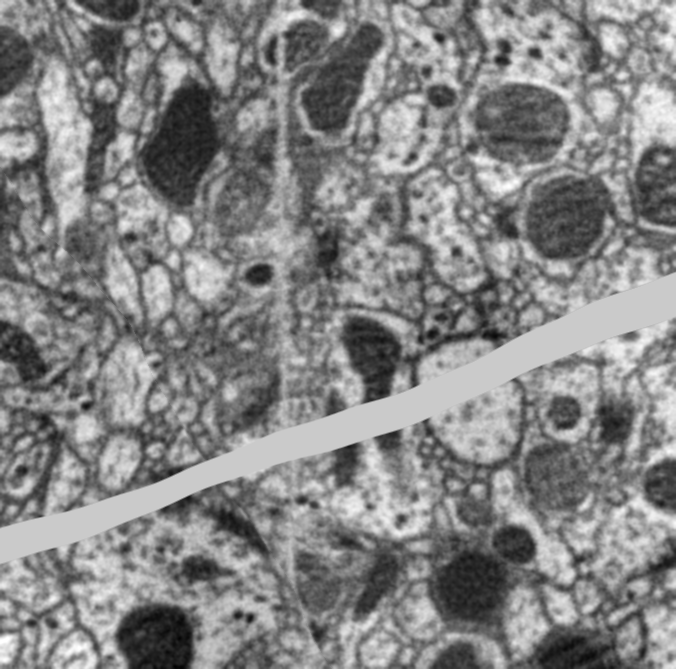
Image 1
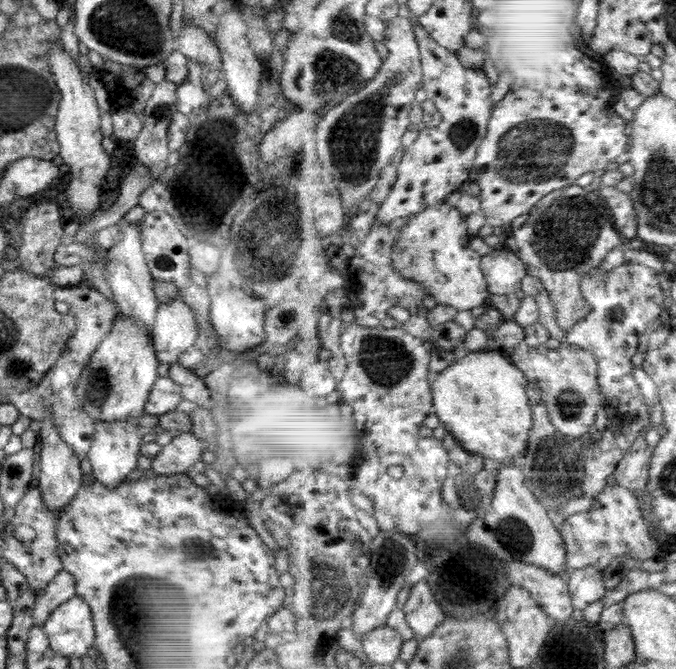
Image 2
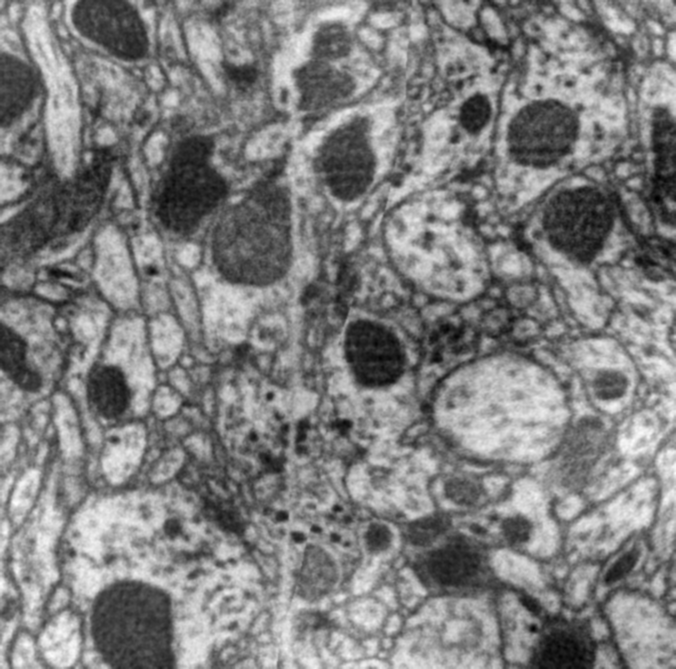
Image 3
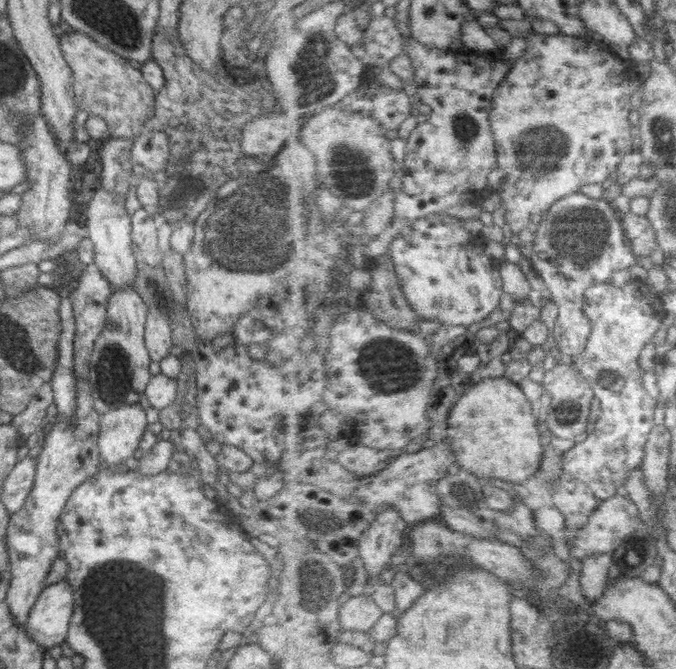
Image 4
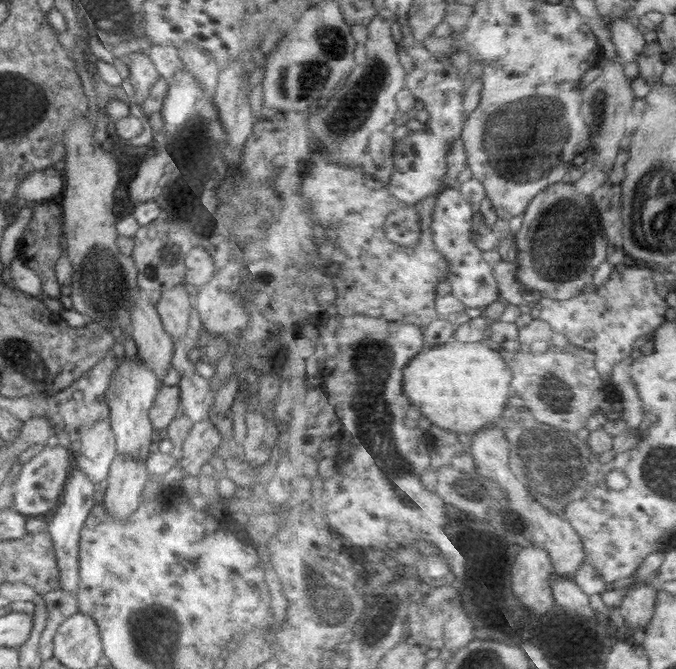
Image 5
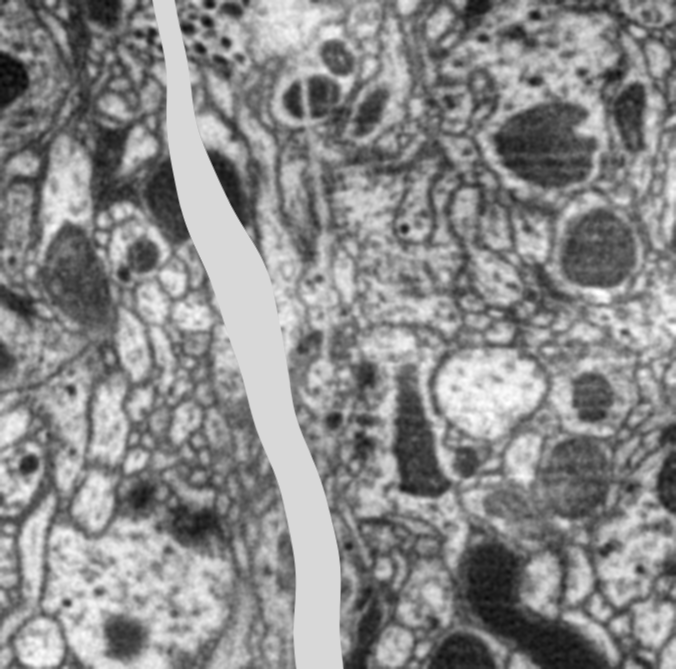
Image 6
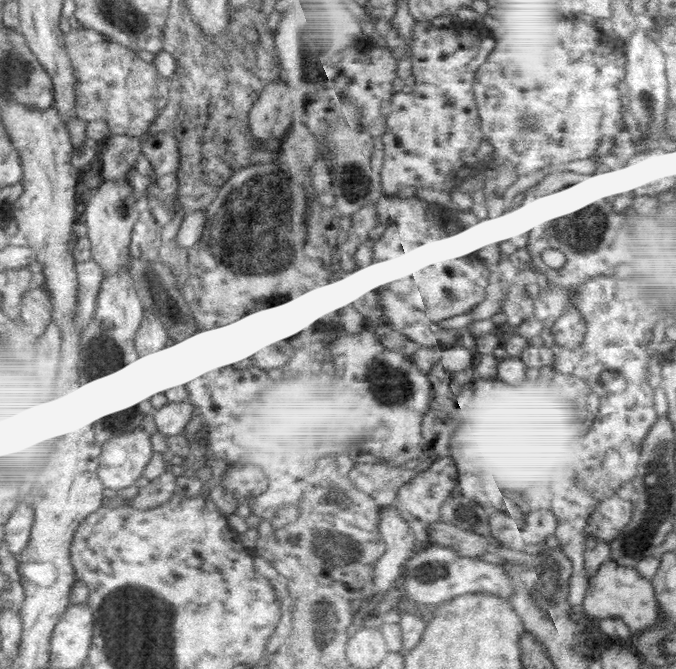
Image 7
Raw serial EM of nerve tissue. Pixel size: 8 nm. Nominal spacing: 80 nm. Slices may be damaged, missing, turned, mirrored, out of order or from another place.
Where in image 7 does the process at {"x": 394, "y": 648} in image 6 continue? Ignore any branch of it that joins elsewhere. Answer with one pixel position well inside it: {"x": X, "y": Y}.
{"x": 367, "y": 649}

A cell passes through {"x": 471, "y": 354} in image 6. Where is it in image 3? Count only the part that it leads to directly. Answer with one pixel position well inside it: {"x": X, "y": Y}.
{"x": 499, "y": 405}

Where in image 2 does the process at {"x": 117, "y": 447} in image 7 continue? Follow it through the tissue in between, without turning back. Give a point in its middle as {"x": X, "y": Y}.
{"x": 113, "y": 456}

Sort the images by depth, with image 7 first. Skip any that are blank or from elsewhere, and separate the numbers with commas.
7, 4, 3, 2, 1, 5, 6

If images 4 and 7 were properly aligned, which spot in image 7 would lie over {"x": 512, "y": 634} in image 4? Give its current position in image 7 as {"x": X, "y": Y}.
{"x": 520, "y": 663}

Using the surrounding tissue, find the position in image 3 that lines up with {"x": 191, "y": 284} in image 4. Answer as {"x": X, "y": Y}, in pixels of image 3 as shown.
{"x": 198, "y": 296}

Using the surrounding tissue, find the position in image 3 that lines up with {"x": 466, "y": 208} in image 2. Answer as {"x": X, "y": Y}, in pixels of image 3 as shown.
{"x": 476, "y": 190}

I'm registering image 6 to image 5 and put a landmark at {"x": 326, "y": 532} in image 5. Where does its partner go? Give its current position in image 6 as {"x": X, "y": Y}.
{"x": 342, "y": 513}

